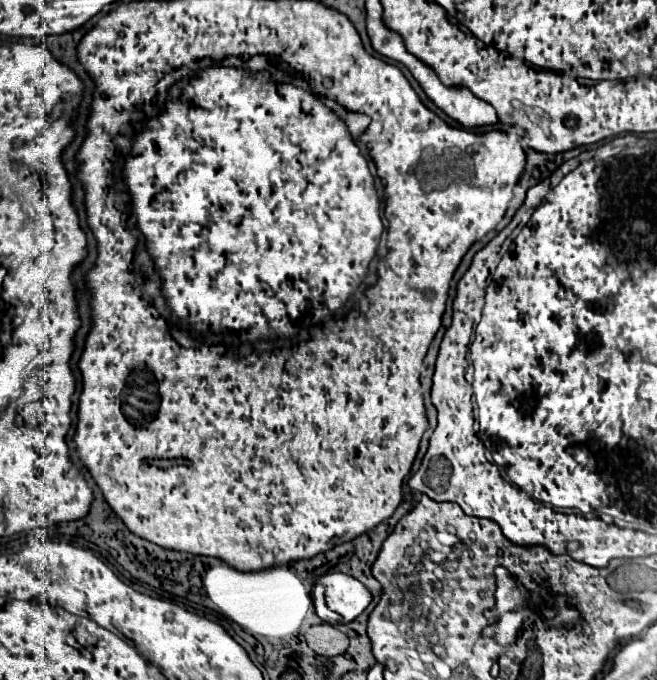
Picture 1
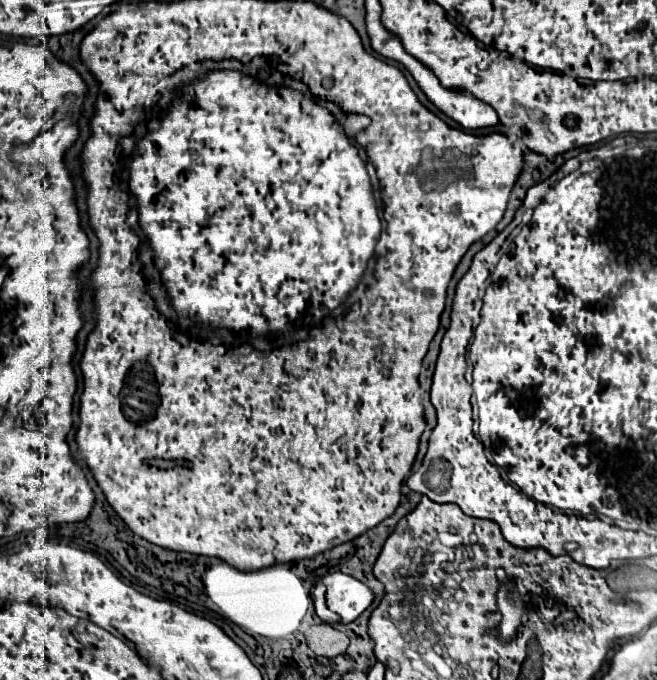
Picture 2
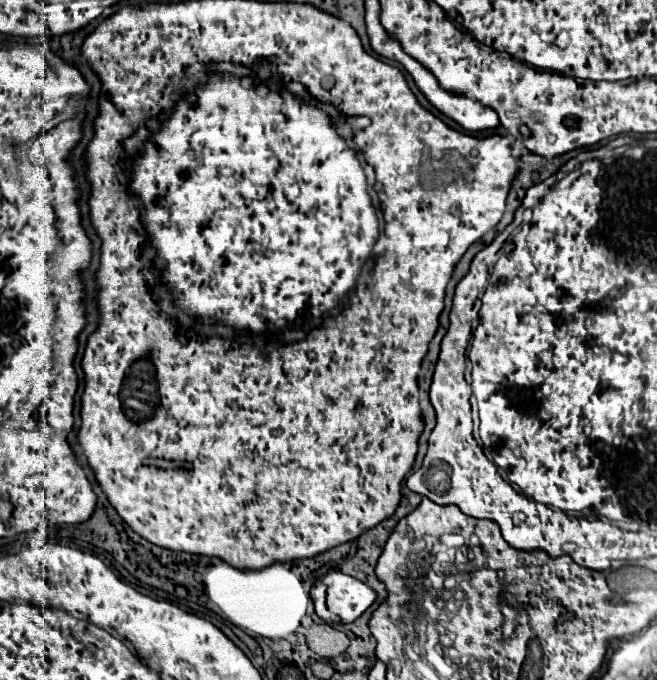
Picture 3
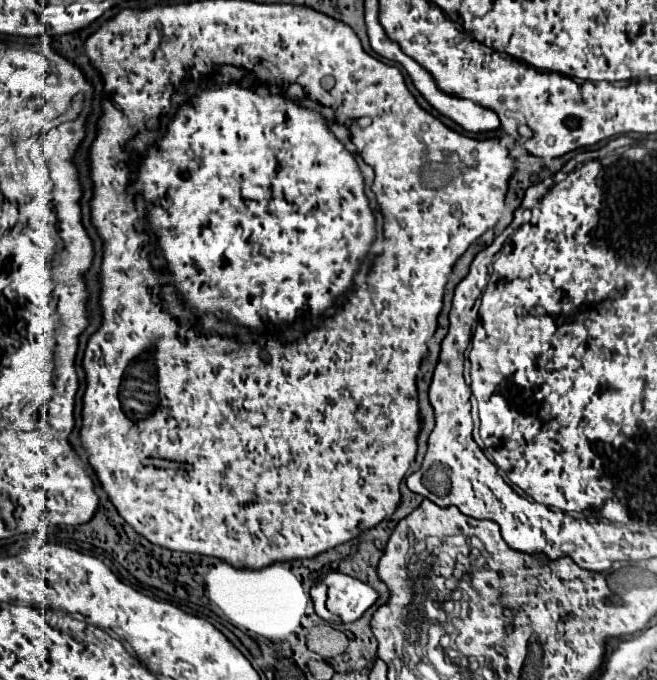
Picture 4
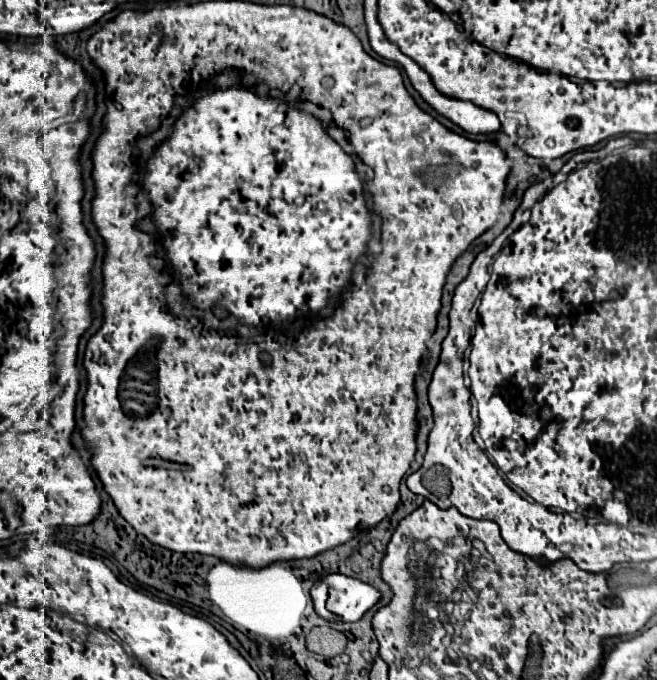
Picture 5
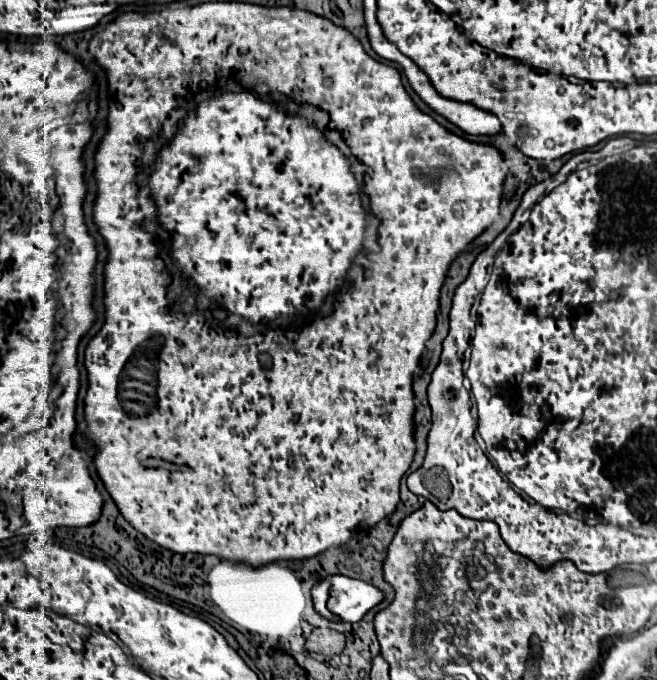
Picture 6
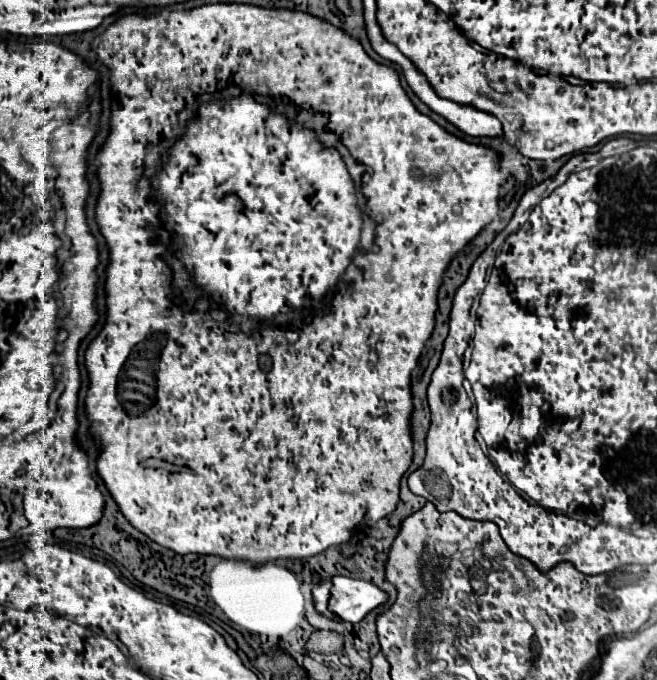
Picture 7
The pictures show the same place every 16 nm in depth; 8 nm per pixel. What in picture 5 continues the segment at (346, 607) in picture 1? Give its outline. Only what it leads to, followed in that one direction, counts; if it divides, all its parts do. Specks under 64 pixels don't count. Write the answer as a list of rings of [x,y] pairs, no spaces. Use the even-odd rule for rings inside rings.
[[[332,574],[326,578],[326,582],[330,584],[328,610],[340,616],[344,622],[358,622],[382,598],[374,586],[356,578]]]

